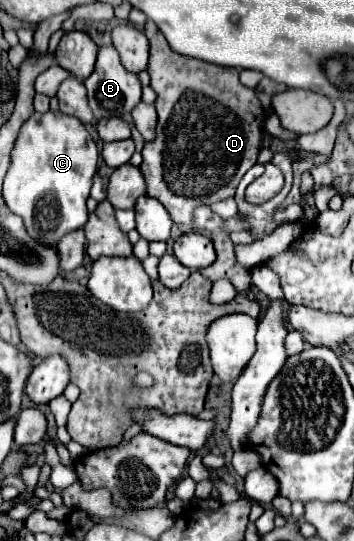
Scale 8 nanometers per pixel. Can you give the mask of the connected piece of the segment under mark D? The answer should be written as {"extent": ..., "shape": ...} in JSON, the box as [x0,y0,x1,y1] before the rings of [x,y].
{"extent":[142,21,264,225],"shape":[[[146,21],[146,37],[150,41],[150,87],[156,91],[156,111],[158,111],[158,125],[156,125],[156,137],[148,143],[144,143],[142,149],[142,173],[146,177],[146,195],[158,199],[166,211],[170,213],[172,221],[178,225],[192,225],[192,213],[198,205],[214,205],[222,199],[234,197],[236,185],[242,179],[242,175],[258,163],[258,153],[262,149],[264,139],[264,109],[254,93],[254,89],[244,87],[238,81],[238,69],[232,67],[220,67],[212,63],[204,63],[200,59],[184,57],[180,53],[174,53],[160,33],[160,29]]]}

